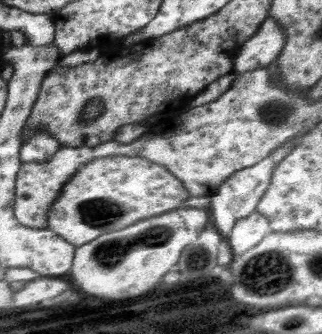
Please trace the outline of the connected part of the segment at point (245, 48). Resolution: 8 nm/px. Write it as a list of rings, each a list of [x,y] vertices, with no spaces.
[[[266,17],[260,28],[242,46],[233,58],[233,70],[245,73],[266,67],[276,61],[286,42],[283,28],[276,19]]]

